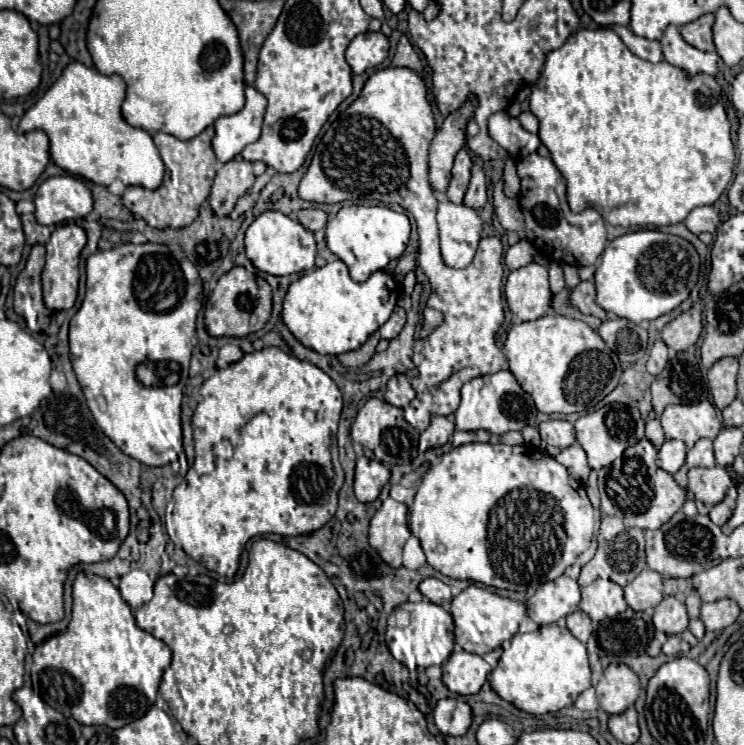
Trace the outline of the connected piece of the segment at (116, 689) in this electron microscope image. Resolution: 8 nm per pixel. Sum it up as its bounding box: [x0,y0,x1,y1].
[30,572,172,728]

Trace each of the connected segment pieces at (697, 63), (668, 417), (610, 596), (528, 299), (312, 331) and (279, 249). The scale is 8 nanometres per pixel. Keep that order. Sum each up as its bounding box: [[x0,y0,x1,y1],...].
[[660,26,718,76],[660,400,722,448],[580,580,628,622],[504,262,552,320],[282,260,398,356],[244,212,316,276]]

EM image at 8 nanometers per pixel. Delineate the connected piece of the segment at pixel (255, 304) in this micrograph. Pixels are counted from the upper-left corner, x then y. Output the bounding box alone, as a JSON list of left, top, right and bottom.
[204,266,272,336]

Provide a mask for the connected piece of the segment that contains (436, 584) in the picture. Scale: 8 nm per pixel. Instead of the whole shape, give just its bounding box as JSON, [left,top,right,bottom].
[420,578,452,610]

